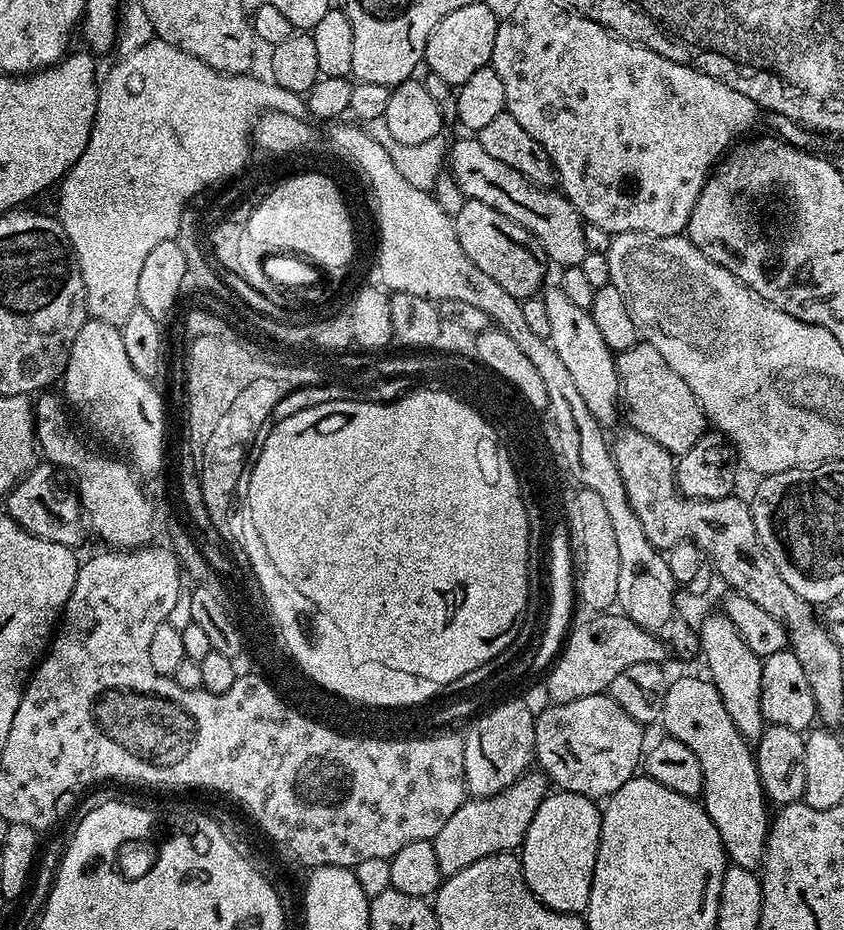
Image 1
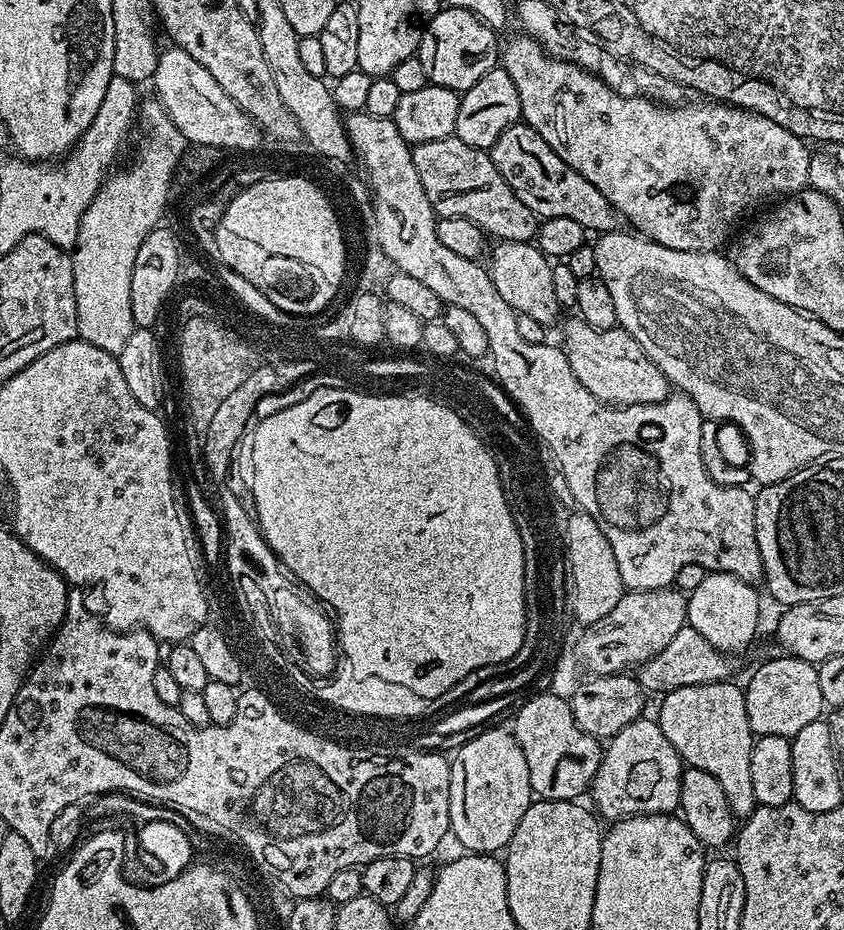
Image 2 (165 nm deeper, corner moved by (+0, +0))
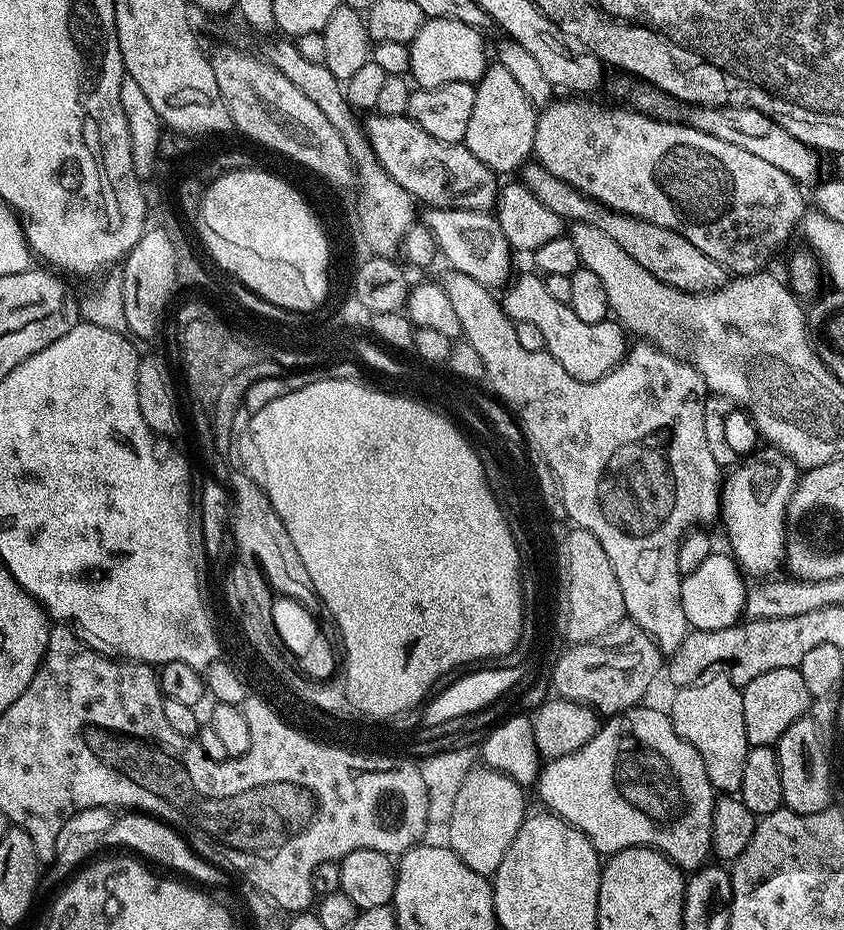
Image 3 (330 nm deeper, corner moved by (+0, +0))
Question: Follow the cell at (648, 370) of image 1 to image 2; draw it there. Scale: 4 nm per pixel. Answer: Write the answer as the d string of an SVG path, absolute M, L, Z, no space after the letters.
M579 318L572 321L564 328L564 341L562 347L566 358L570 362L570 370L574 370L574 378L594 394L603 404L623 406L629 408L635 404L653 404L662 402L670 395L670 385L666 374L658 370L658 366L642 350L640 343L622 327L614 327L610 330L594 330L594 326L586 326L586 322Z

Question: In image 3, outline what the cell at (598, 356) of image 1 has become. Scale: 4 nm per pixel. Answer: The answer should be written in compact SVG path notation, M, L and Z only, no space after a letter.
M433 206L425 212L428 213L425 216L423 213L422 222L432 232L439 255L448 259L453 273L469 276L474 278L474 282L489 286L497 286L496 284L500 283L503 285L513 275L514 252L509 248L495 215L488 212L471 212L461 208Z

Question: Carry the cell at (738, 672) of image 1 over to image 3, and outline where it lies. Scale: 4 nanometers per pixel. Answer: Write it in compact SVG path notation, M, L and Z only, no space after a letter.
M713 551L712 556L698 566L698 570L687 573L681 579L679 611L684 611L685 618L692 623L691 627L698 632L733 627L744 613L746 583L743 578L741 569L727 551Z

